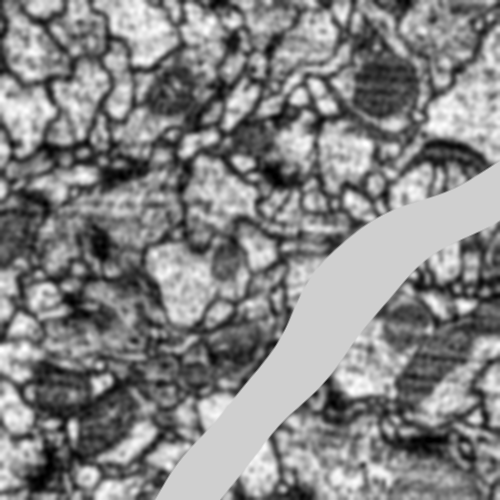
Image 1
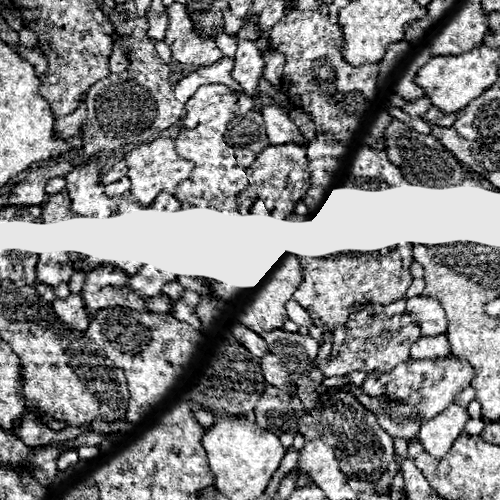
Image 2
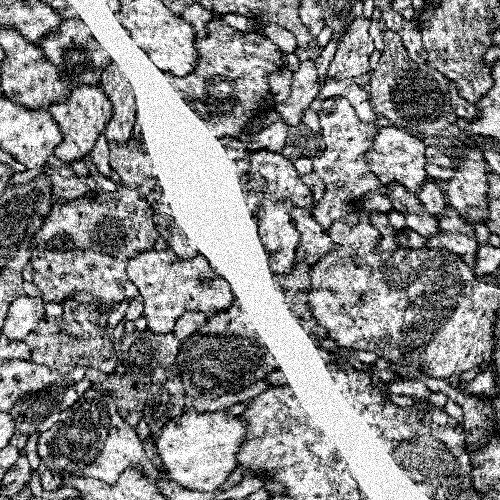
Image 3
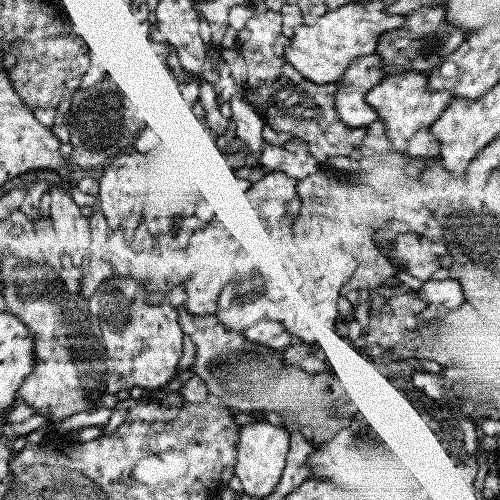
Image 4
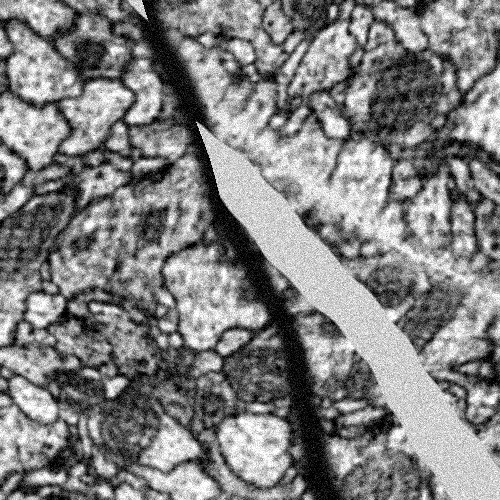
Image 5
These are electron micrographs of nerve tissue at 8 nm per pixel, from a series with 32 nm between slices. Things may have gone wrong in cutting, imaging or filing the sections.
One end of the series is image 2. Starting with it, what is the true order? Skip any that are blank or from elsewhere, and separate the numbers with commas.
2, 3, 5, 4, 1

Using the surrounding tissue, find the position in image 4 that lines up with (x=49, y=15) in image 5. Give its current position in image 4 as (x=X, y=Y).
(x=475, y=4)

